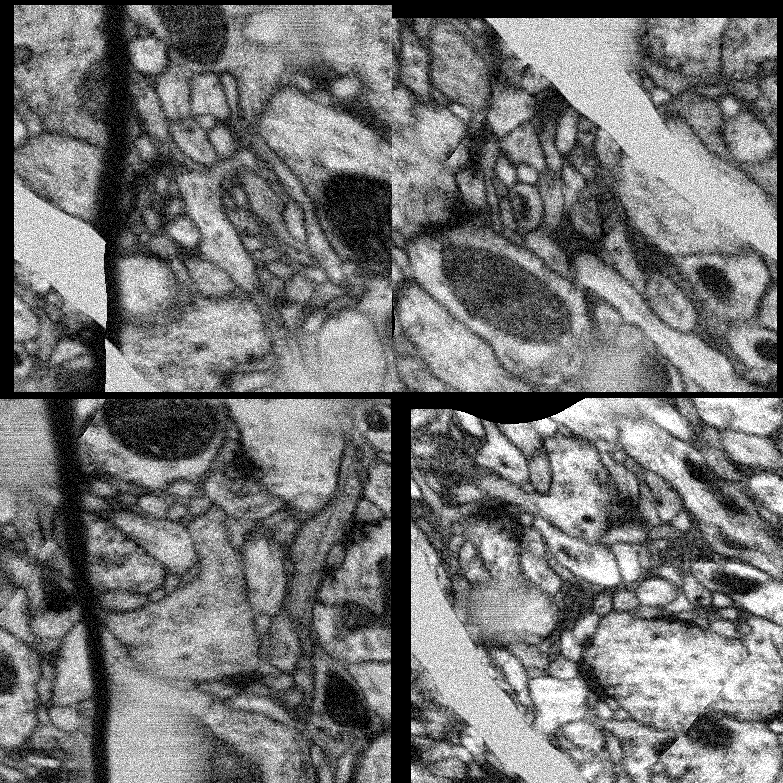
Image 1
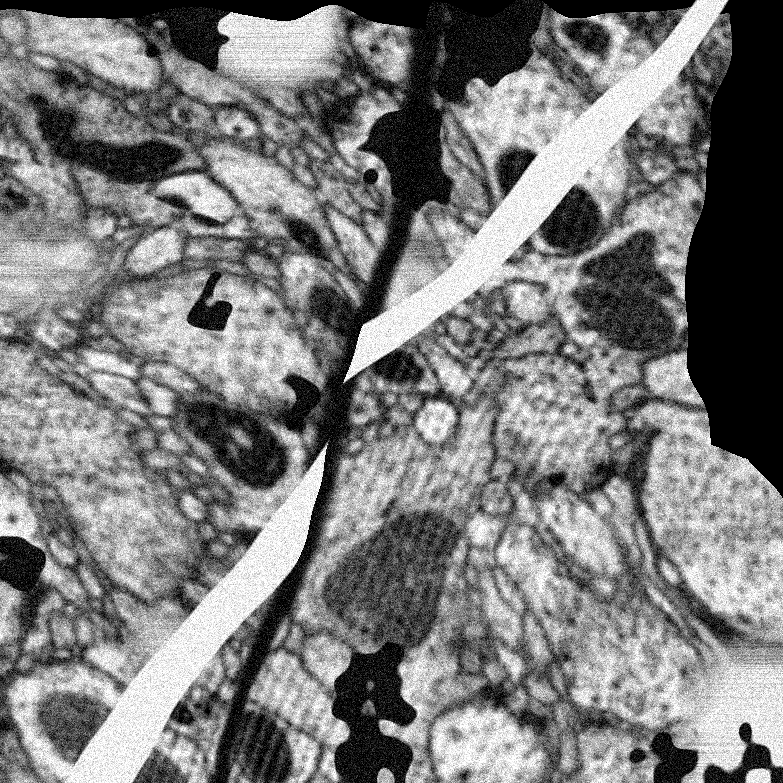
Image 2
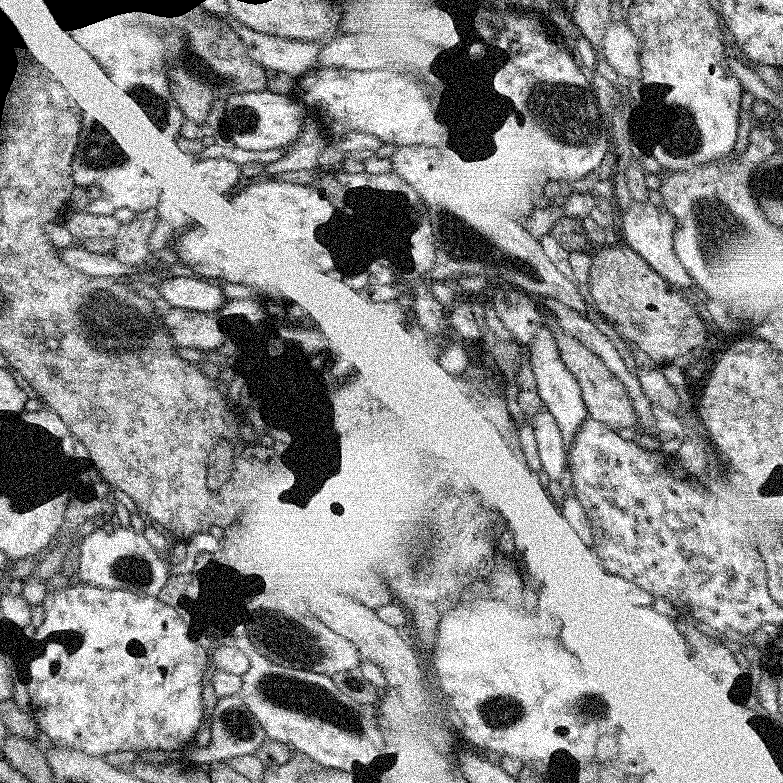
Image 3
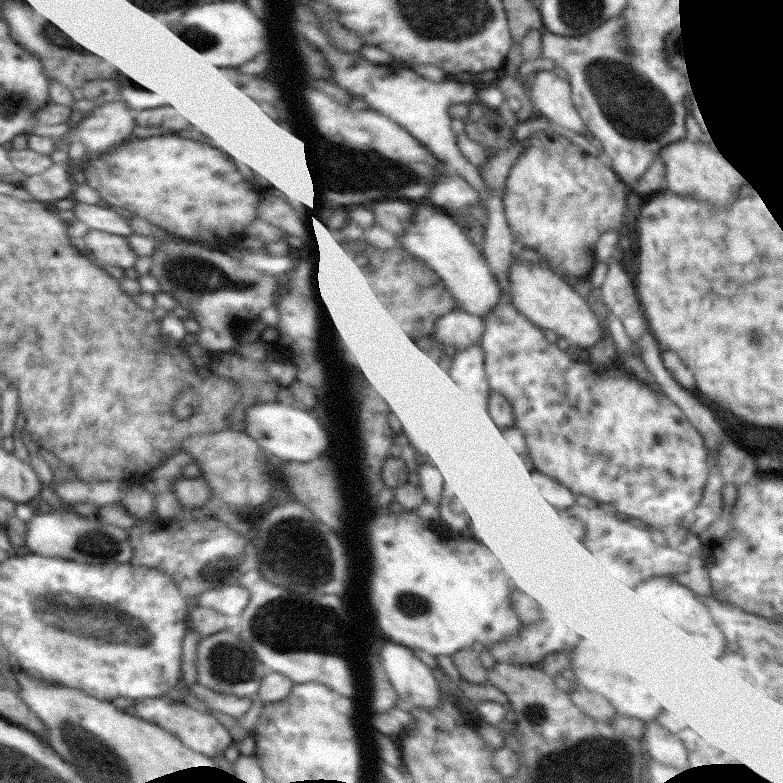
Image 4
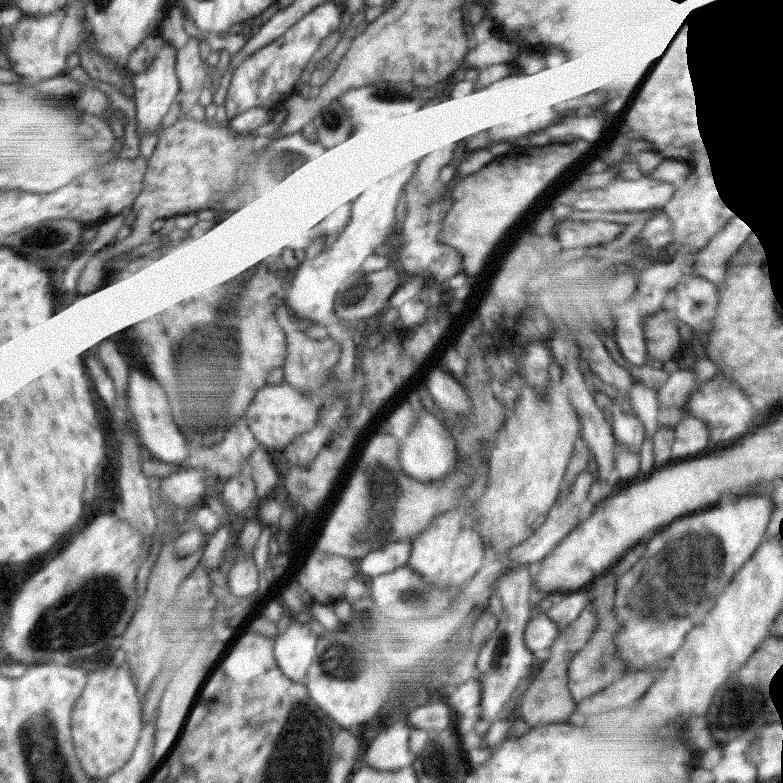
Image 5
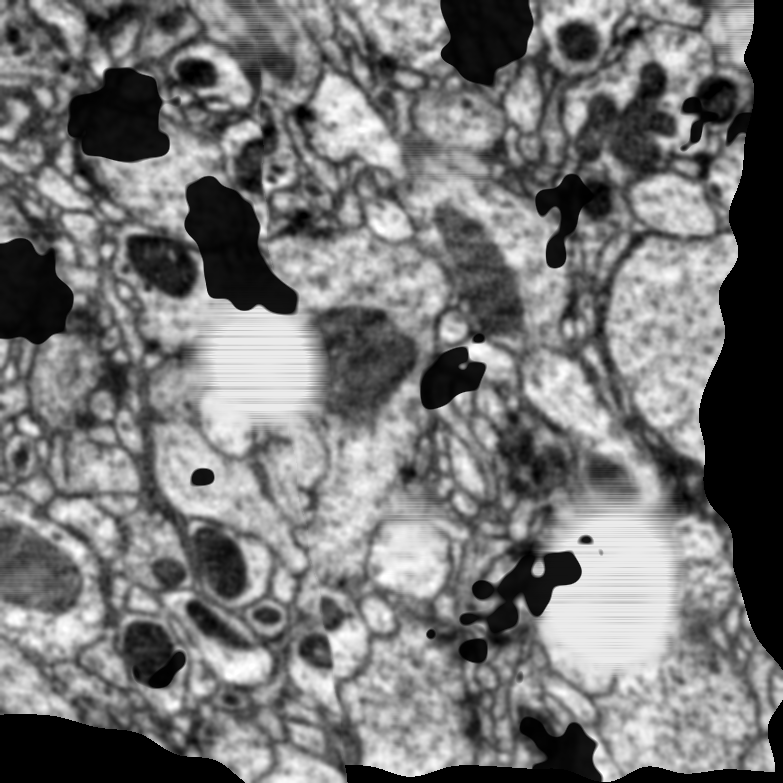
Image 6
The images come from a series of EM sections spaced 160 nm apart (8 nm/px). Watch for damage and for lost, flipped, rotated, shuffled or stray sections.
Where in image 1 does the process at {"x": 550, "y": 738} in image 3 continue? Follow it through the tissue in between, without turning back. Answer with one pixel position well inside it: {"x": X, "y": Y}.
{"x": 128, "y": 286}

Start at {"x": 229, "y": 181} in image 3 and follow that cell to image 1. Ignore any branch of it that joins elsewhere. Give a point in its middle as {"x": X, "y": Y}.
{"x": 654, "y": 592}

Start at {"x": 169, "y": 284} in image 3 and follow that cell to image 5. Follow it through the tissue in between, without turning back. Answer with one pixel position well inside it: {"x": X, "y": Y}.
{"x": 624, "y": 195}

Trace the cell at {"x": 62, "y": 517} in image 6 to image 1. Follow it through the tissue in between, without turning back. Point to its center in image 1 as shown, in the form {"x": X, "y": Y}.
{"x": 716, "y": 374}

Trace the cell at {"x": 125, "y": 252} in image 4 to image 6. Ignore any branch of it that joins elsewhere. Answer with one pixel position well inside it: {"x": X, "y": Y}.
{"x": 83, "y": 228}

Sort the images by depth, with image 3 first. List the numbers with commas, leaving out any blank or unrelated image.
3, 4, 2, 6, 1, 5

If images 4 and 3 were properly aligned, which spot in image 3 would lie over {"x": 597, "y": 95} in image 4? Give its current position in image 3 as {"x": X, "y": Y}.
{"x": 686, "y": 229}

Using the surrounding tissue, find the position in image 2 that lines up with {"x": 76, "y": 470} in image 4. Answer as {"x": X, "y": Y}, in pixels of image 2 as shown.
{"x": 126, "y": 586}

